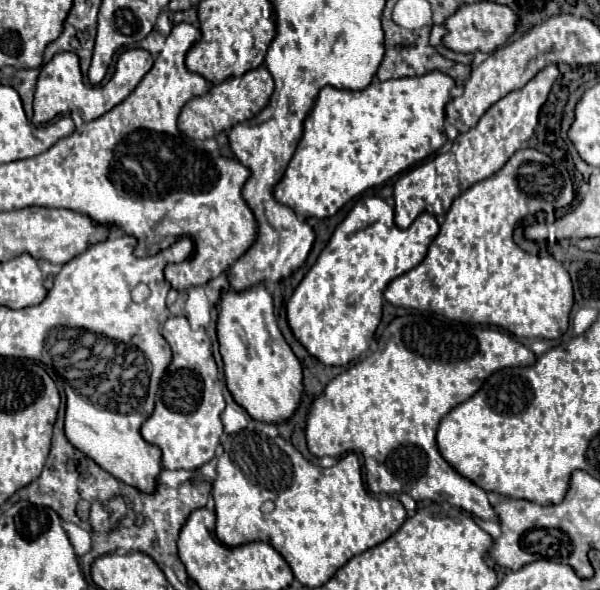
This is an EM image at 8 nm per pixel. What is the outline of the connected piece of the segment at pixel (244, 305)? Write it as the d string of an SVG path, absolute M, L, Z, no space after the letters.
M264 285L250 287L244 293L222 293L218 341L226 385L234 401L242 405L256 421L270 425L288 421L302 403L302 365L276 325L272 297Z

